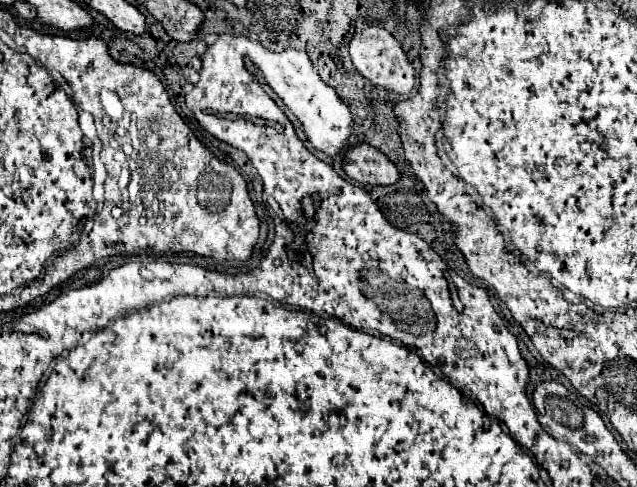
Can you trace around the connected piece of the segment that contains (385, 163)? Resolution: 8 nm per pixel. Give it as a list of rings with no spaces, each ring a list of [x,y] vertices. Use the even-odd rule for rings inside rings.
[[[357,144],[349,148],[343,168],[359,184],[391,186],[399,182],[399,168],[381,150],[369,144]]]

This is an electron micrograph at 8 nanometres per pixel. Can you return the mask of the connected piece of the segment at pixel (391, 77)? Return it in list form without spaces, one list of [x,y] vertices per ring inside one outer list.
[[[371,26],[371,28],[365,28],[363,32],[355,34],[353,40],[349,42],[349,54],[351,54],[351,60],[357,68],[357,72],[361,76],[365,76],[369,82],[373,82],[375,86],[381,86],[381,88],[385,88],[397,96],[407,96],[413,90],[415,68],[407,60],[399,42],[387,30]]]

